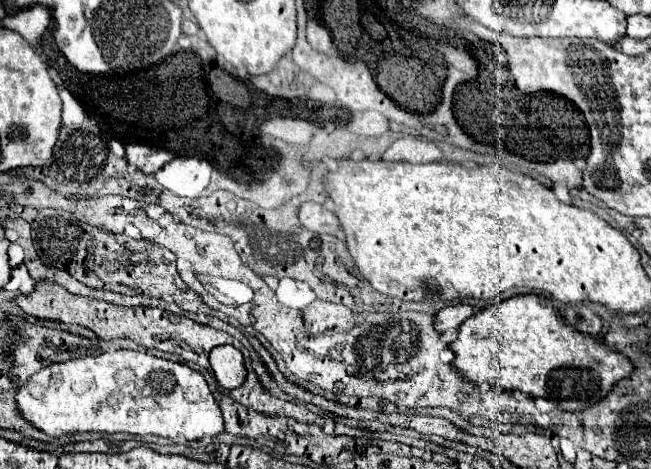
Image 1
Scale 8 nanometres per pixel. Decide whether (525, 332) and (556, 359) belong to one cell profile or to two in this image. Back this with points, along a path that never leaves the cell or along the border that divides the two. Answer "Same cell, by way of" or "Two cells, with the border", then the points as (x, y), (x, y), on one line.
Same cell, by way of (549, 356)

